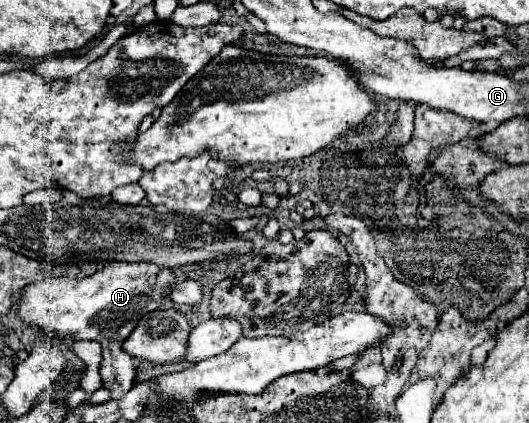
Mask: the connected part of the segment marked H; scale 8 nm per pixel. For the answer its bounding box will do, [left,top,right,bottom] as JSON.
[18,261,174,399]

